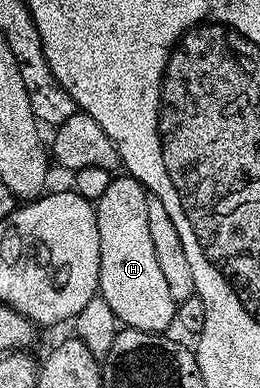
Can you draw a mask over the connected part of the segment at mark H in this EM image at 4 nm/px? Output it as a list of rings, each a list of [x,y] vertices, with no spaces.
[[[119,175],[109,182],[105,194],[94,201],[97,234],[101,238],[98,295],[109,302],[109,310],[113,310],[120,325],[163,334],[168,331],[167,327],[175,324],[177,301],[169,294],[153,250],[153,237],[149,234],[149,193],[140,180]]]

